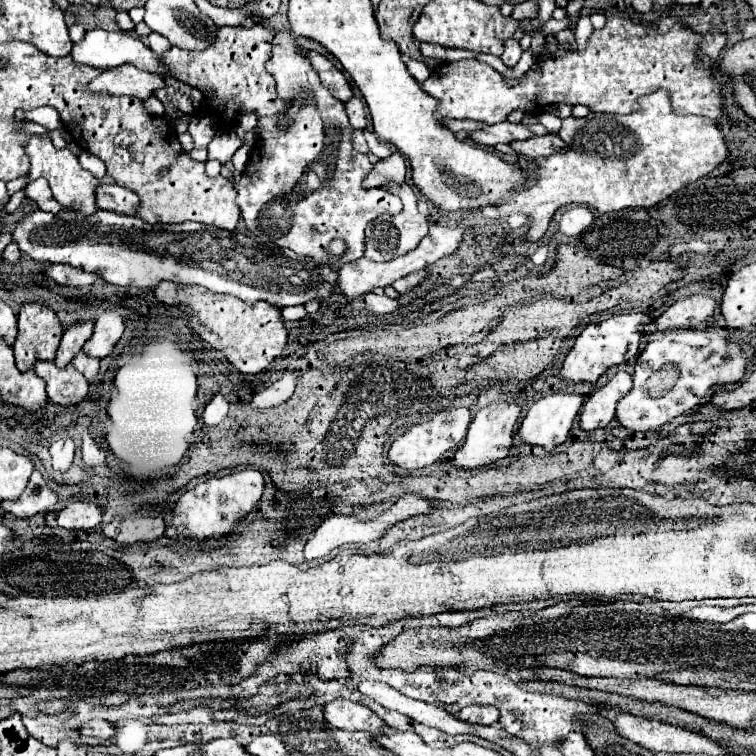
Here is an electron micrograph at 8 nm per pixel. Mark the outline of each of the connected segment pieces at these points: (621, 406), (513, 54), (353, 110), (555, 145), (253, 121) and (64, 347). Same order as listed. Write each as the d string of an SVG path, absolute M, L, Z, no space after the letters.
M727 330L663 332L663 336L651 340L639 354L633 372L633 388L619 400L615 420L629 436L653 432L669 424L675 416L699 406L715 386L743 380L747 362L741 344Z
M509 38L509 40L505 42L505 52L503 52L501 60L503 60L503 64L505 64L507 68L515 68L515 64L517 64L519 58L521 58L521 54L523 54L523 50L521 50L519 42L517 42L515 38Z
M353 98L349 104L345 102L347 114L349 114L349 122L353 128L357 130L365 130L367 128L367 116L365 116L365 106L359 98Z
M557 134L533 136L529 140L517 140L517 142L511 142L511 146L515 148L517 154L525 154L531 160L539 160L539 158L545 158L549 154L555 154L555 152L561 152L563 148L567 148Z
M247 114L242 116L237 123L236 132L239 138L241 138L242 144L244 141L244 134L246 134L249 130L255 129L257 126L257 116L252 114Z
M79 322L79 324L71 326L61 338L61 344L59 344L59 350L55 356L55 364L59 368L65 368L67 364L71 364L73 358L77 356L77 352L83 350L83 344L91 338L91 332L93 332L91 322Z

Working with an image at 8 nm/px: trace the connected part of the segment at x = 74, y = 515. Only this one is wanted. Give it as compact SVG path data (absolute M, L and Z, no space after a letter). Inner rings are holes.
M73 502L61 512L49 512L45 516L45 524L51 528L65 528L65 530L93 530L101 524L103 510L89 502Z

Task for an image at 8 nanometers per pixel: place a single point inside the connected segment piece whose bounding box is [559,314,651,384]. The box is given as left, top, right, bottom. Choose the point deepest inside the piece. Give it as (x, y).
(600, 346)

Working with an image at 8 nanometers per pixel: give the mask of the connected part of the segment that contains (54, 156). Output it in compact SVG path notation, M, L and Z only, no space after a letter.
M31 136L29 144L27 144L27 154L31 158L31 170L29 170L27 184L31 180L37 180L37 178L47 178L55 200L63 208L79 208L79 212L83 212L83 214L93 214L97 210L95 188L101 184L101 180L95 178L91 172L83 170L79 160L77 160L77 156L69 148L57 150L51 144L51 140L43 140L39 136Z

